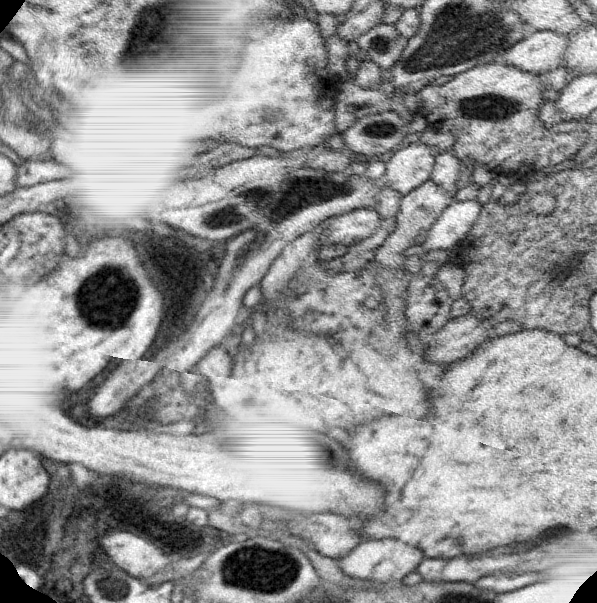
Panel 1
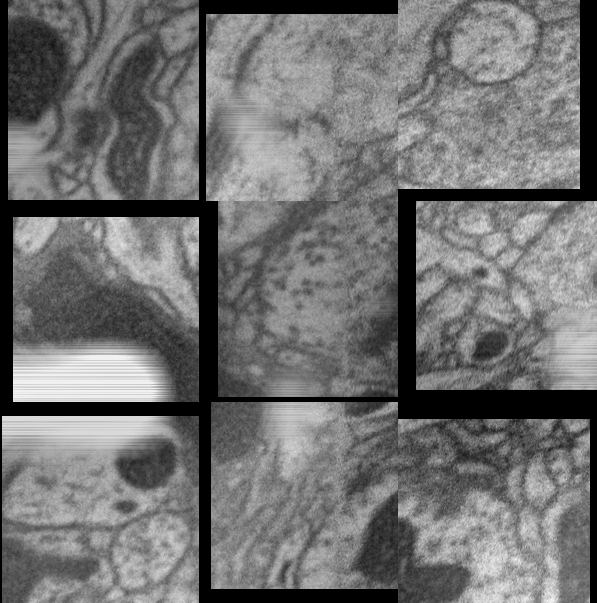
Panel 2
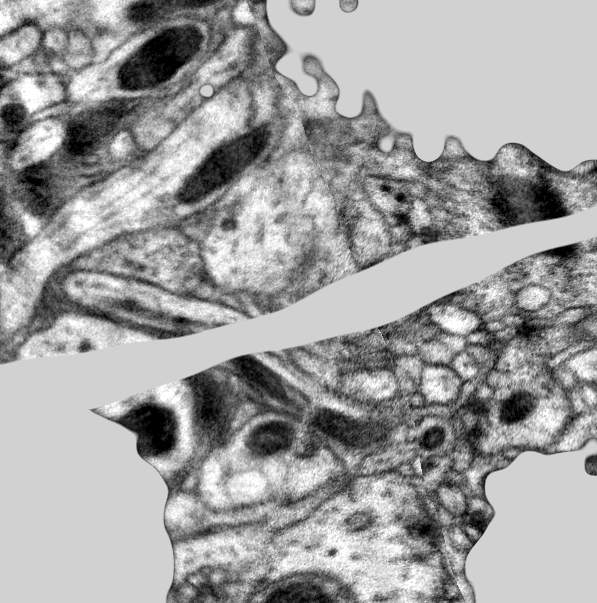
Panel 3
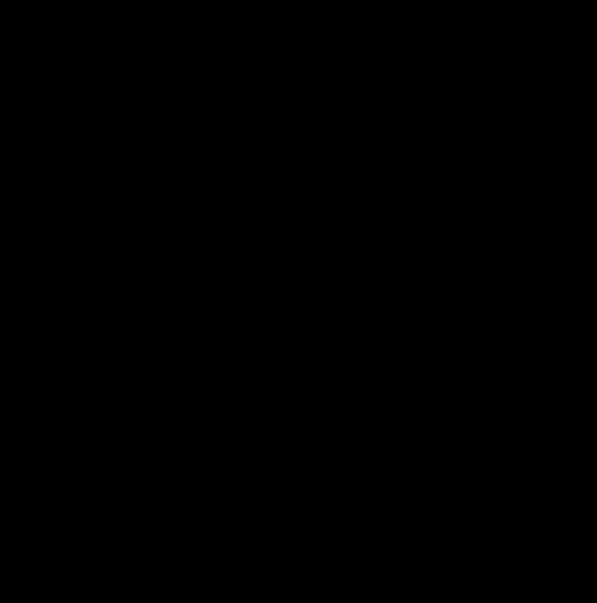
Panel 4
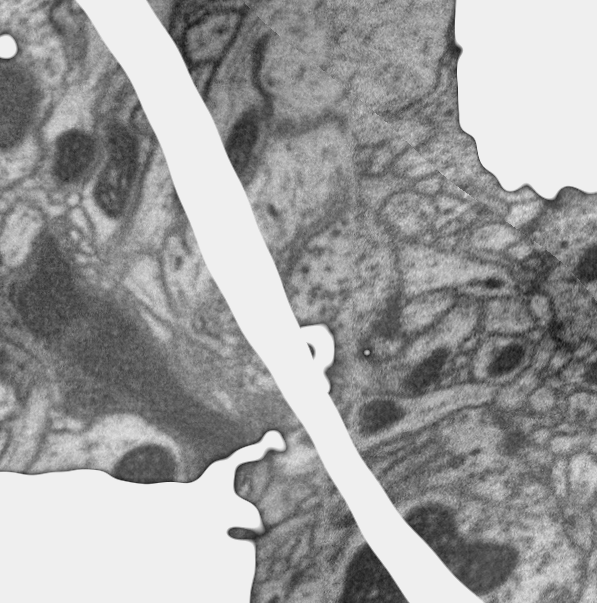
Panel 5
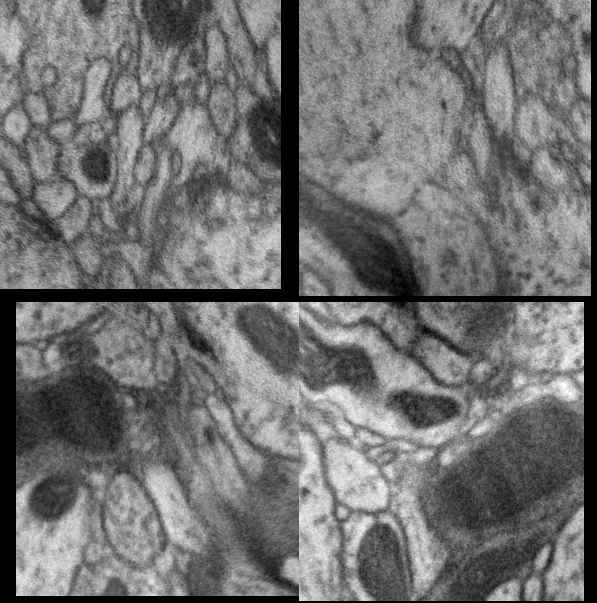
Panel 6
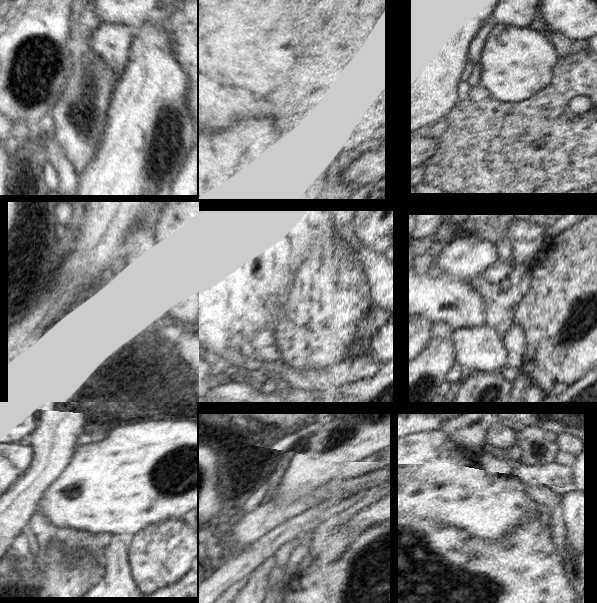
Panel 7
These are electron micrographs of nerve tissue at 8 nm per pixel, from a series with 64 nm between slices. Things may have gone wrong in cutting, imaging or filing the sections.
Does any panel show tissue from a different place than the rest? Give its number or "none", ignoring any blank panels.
none

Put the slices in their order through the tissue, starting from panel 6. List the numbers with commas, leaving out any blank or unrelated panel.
6, 2, 5, 7, 1, 3

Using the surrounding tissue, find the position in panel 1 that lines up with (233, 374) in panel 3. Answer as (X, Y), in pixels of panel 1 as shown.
(208, 281)

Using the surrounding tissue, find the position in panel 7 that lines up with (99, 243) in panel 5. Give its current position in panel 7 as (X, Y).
(77, 185)

